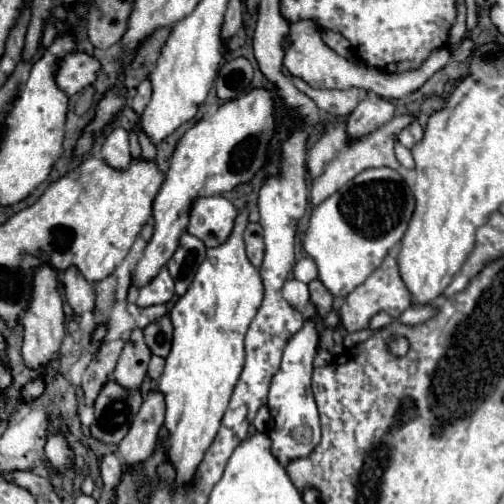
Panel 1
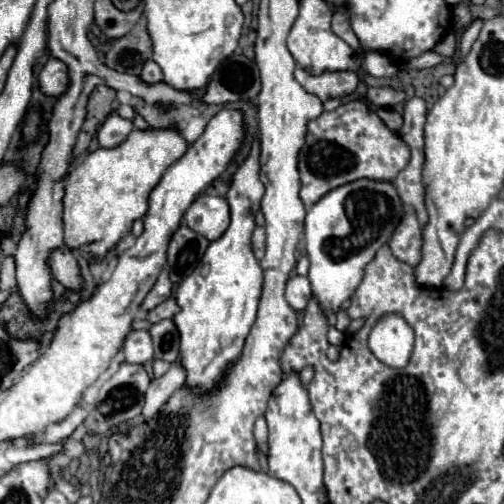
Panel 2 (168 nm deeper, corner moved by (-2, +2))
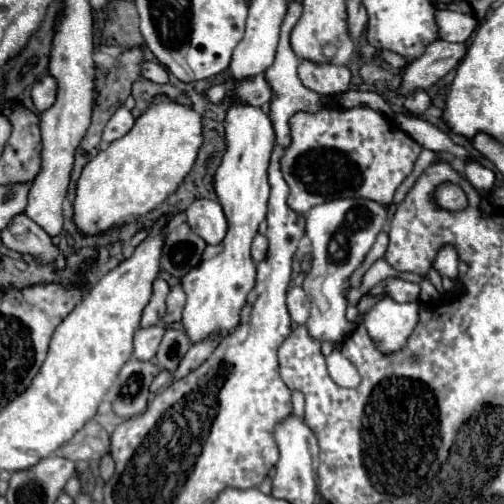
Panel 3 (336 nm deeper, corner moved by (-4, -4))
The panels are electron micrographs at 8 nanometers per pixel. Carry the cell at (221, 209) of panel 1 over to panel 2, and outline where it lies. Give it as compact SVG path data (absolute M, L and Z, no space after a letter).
M199 195L185 211L185 223L189 229L215 241L229 227L229 205L223 197Z

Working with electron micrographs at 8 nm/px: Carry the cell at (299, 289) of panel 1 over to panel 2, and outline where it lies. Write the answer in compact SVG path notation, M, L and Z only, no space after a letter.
M299 275L291 277L291 279L287 281L285 299L287 299L287 303L289 303L297 313L303 311L303 309L307 307L309 299L311 299L311 285L309 285L307 277L299 277Z

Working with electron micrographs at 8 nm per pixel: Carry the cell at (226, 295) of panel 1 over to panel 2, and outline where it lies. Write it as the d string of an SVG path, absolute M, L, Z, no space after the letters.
M255 141L247 159L231 177L227 191L231 225L217 241L209 243L203 259L193 273L181 281L175 295L181 311L173 321L181 335L181 363L187 371L185 383L197 391L207 391L217 385L227 365L239 357L247 333L255 323L263 271L251 251L251 233L255 229L255 213L259 211L263 193L265 187L259 179L259 143Z

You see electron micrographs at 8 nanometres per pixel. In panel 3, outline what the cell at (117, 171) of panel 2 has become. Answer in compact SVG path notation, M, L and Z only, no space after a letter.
M157 97L149 109L135 121L133 129L121 139L113 141L105 151L97 153L81 171L77 181L77 197L73 203L73 223L83 235L101 235L111 227L123 227L131 219L143 217L163 203L191 171L197 151L203 143L201 117L191 107L177 105L167 97Z

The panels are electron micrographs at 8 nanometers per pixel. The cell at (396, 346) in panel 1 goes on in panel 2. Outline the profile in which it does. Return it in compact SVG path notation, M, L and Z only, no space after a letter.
M395 313L383 315L369 333L368 347L389 367L400 369L410 360L415 334L409 323Z

